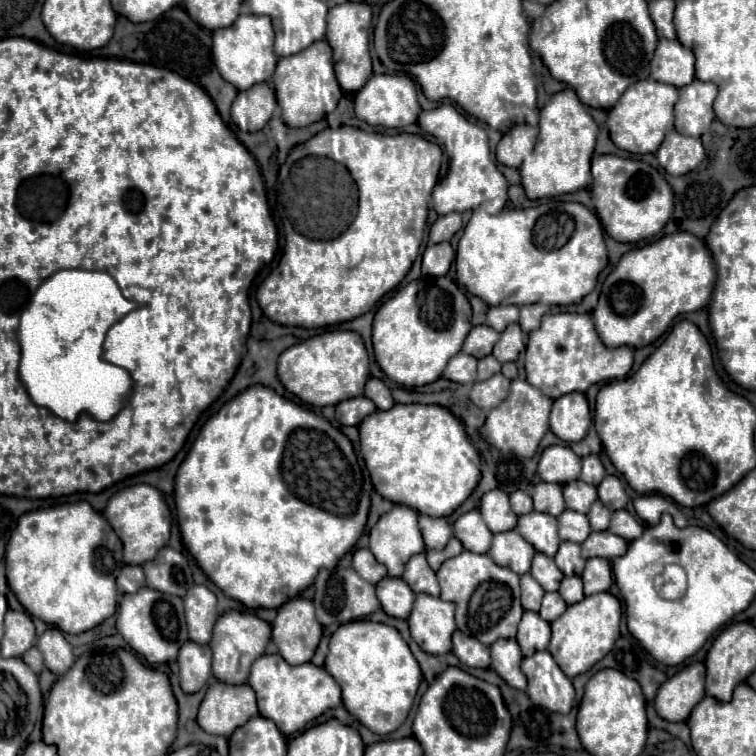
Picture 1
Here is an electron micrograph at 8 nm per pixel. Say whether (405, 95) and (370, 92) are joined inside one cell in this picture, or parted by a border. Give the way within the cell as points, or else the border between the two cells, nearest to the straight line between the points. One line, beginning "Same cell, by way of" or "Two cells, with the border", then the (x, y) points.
Same cell, by way of (406, 91), (383, 84)

